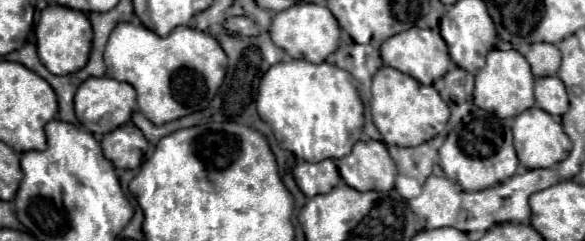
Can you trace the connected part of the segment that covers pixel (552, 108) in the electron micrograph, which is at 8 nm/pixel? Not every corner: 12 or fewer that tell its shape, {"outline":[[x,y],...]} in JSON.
{"outline":[[557,76],[535,80],[535,106],[561,118],[569,108]]}

